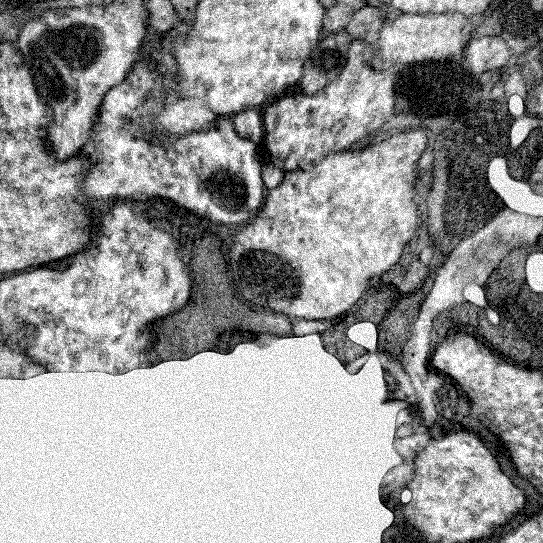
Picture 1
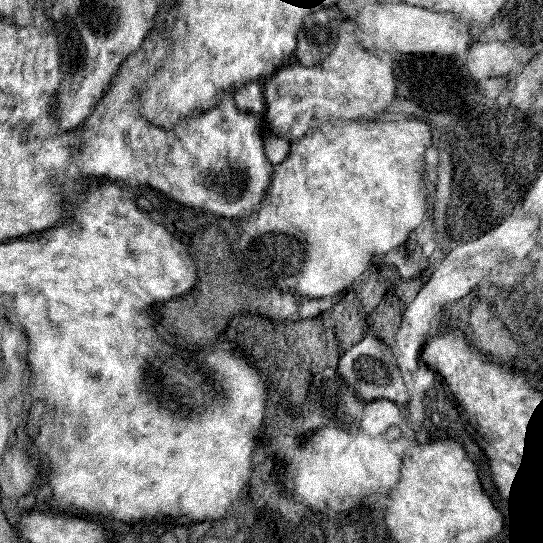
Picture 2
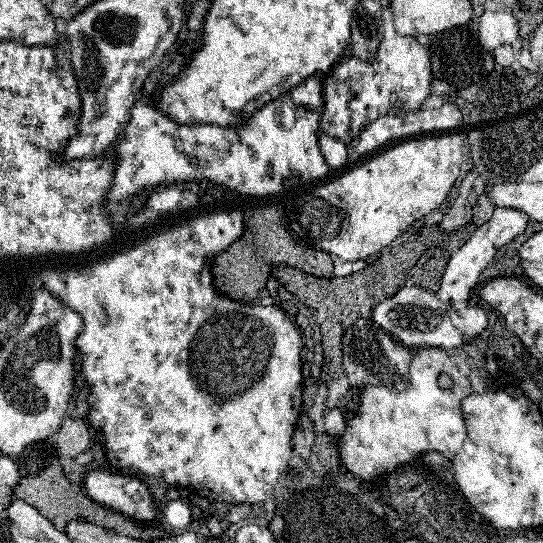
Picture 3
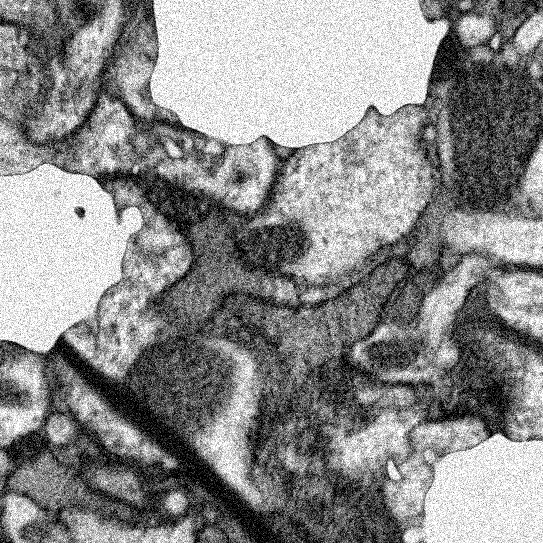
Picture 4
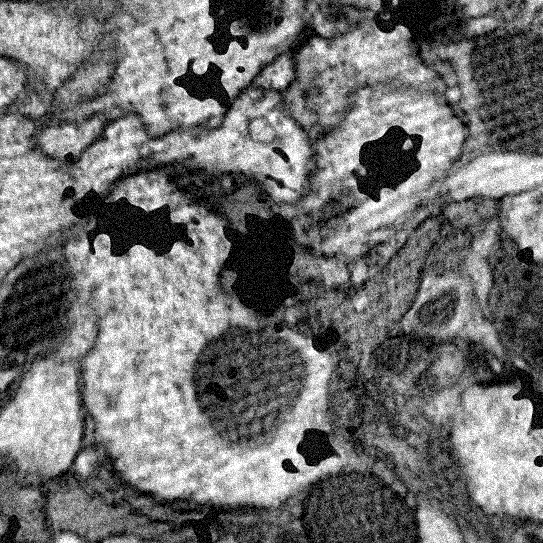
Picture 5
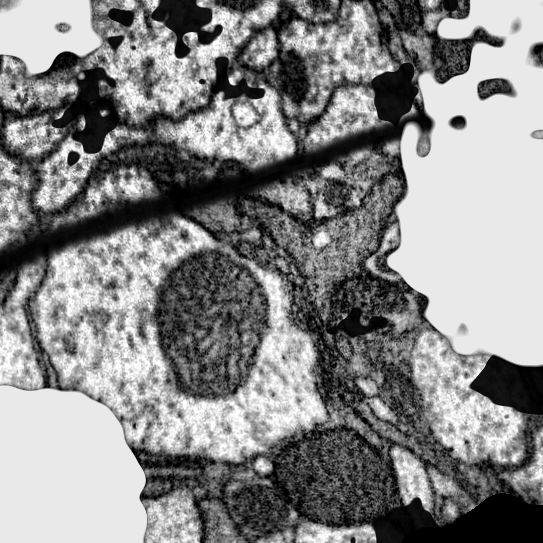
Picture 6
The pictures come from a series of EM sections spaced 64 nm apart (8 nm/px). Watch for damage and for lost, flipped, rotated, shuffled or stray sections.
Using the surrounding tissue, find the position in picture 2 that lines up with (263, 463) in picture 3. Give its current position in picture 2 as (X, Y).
(225, 483)

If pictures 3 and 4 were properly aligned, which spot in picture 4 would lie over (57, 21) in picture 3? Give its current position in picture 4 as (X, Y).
(36, 0)

